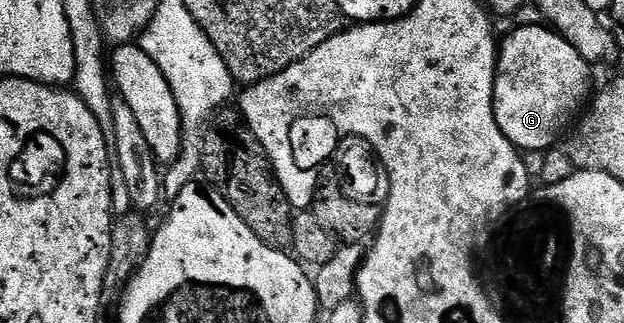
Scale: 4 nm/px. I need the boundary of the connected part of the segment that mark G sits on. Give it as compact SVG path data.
M543 23L540 24L524 24L521 28L514 29L505 40L503 37L502 49L498 54L496 119L500 121L500 128L508 135L509 140L525 153L547 153L548 147L567 130L568 123L572 119L575 121L585 111L594 92L593 69L589 61L585 60L565 36Z

